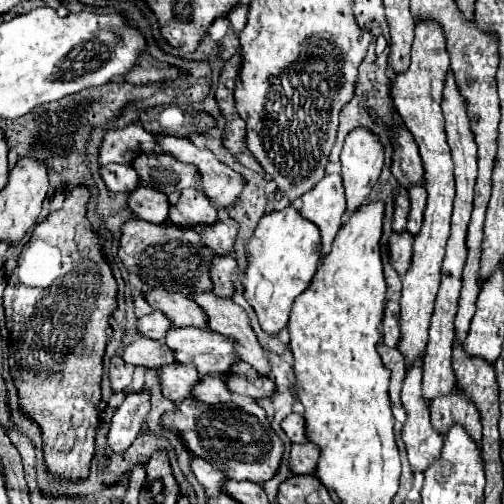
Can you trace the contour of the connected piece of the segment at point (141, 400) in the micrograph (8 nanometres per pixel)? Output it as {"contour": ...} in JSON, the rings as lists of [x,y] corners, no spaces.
{"contour":[[[148,389],[126,395],[124,403],[114,411],[110,433],[108,433],[108,445],[116,453],[122,453],[132,445],[132,441],[142,429],[142,421],[148,411],[150,411],[150,391]]]}

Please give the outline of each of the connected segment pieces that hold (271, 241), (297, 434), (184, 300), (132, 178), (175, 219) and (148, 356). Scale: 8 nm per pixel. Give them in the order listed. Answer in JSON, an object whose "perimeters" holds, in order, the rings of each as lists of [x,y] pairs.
{"perimeters":[[[[288,205],[286,209],[270,211],[260,219],[246,249],[250,257],[248,269],[242,275],[244,295],[254,307],[262,329],[274,335],[288,323],[294,299],[310,285],[316,267],[322,261],[322,235],[294,205]]],[[[288,415],[284,421],[282,421],[282,429],[286,431],[286,435],[290,437],[292,443],[306,443],[306,423],[304,423],[304,417],[302,415]]],[[[154,289],[144,295],[148,303],[154,309],[162,311],[176,327],[208,327],[202,307],[198,307],[190,297],[182,293],[166,293],[164,289]]],[[[104,165],[100,175],[110,191],[134,191],[142,185],[136,169],[132,165]]],[[[184,189],[180,201],[170,207],[170,221],[180,227],[212,225],[218,221],[218,213],[200,189]]],[[[138,337],[132,345],[128,345],[122,357],[126,363],[142,365],[148,369],[160,369],[162,365],[174,363],[174,355],[170,353],[170,349],[166,349],[166,345],[146,337]]]]}

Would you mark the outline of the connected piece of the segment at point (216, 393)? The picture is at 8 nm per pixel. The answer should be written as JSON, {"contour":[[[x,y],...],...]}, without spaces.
{"contour":[[[202,377],[192,395],[204,403],[228,403],[232,399],[232,391],[222,377]]]}

